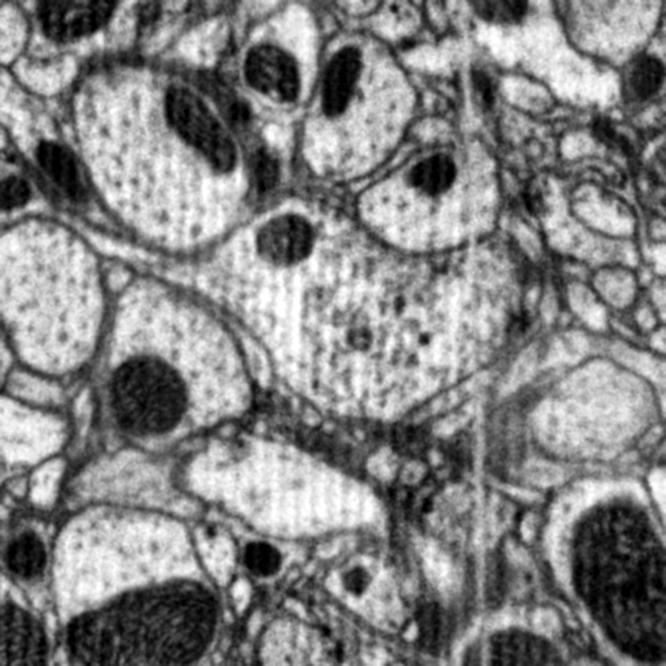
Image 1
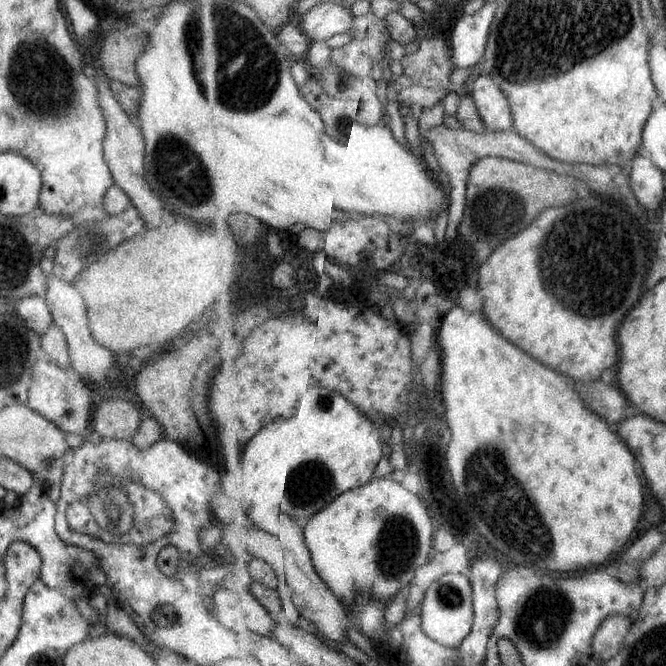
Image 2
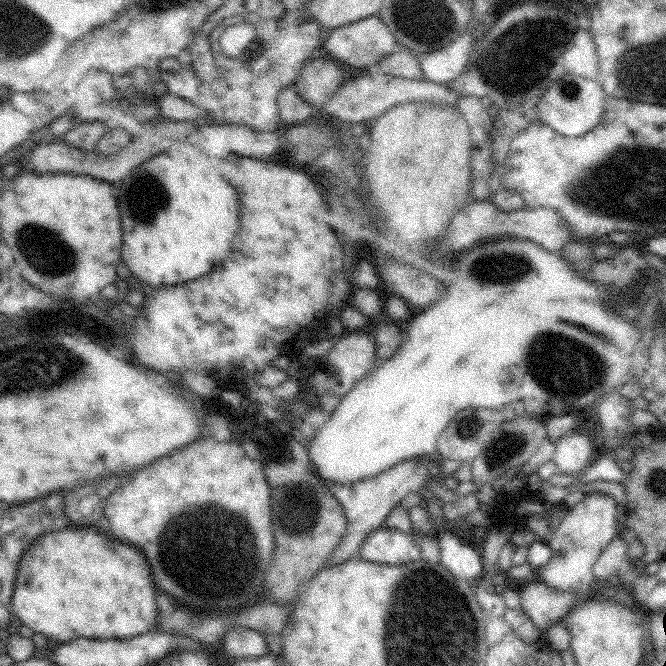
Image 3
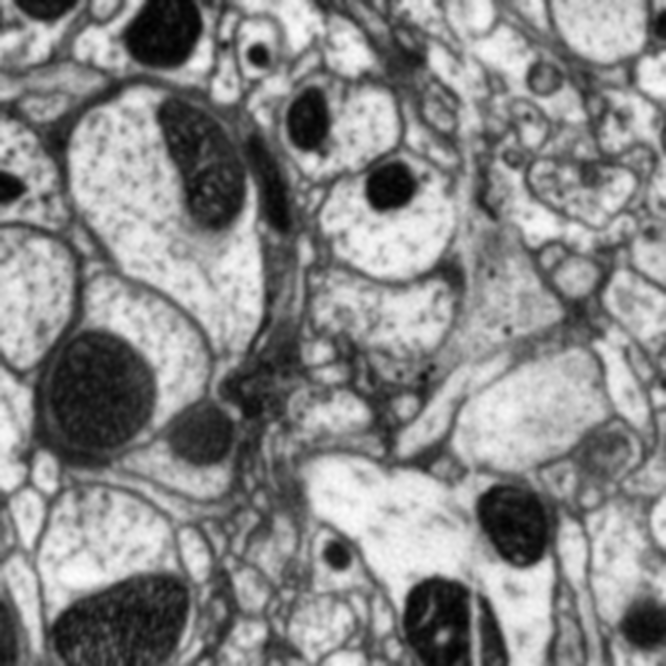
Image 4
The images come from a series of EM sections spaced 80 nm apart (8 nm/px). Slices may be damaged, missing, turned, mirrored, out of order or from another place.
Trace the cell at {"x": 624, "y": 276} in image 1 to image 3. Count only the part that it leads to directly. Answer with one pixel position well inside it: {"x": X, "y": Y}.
{"x": 319, "y": 80}

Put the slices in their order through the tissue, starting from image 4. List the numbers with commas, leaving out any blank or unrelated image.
4, 2, 3, 1

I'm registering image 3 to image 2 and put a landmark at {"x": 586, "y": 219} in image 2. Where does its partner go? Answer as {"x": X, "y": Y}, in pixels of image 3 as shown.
{"x": 250, "y": 582}

